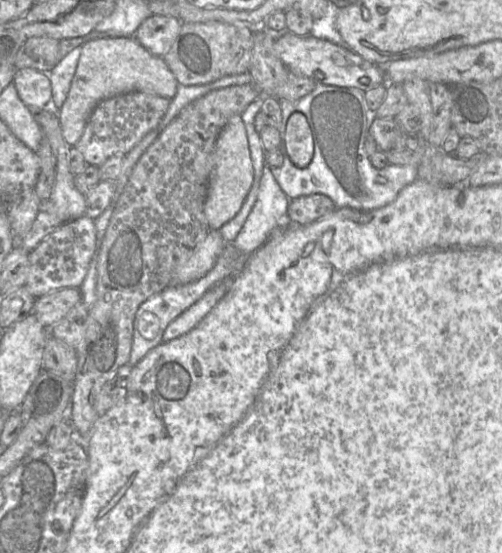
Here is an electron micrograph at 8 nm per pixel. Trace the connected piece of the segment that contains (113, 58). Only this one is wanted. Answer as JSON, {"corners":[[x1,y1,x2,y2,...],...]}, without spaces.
{"corners":[[134,37,99,38,82,45,76,72,63,106,58,110,62,134,70,146,83,135,88,118,102,100,130,92,144,92,173,99,177,80,163,57,157,57]]}

